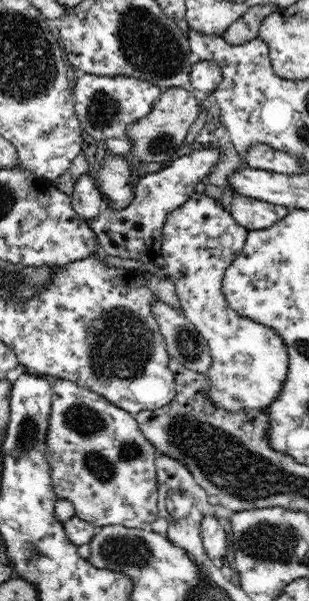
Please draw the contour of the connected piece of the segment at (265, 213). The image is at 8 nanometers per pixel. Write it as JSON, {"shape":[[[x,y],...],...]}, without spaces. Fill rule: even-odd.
{"shape":[[[233,193],[229,211],[239,226],[251,231],[263,230],[264,228],[273,226],[289,210],[285,206],[279,206],[270,202],[263,202],[257,198],[239,196]]]}

